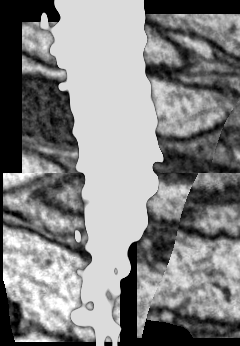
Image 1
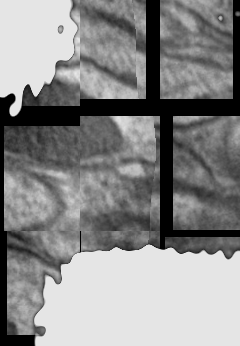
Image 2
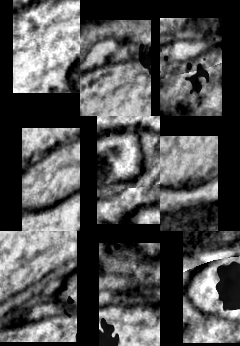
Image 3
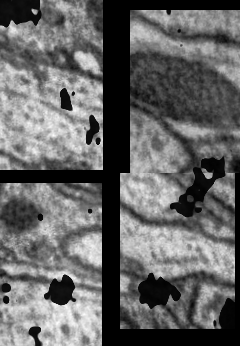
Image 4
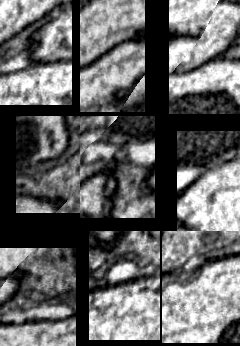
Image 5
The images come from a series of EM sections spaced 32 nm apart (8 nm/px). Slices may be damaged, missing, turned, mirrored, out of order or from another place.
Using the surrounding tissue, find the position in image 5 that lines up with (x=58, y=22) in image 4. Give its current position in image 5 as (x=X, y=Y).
(x=152, y=235)

